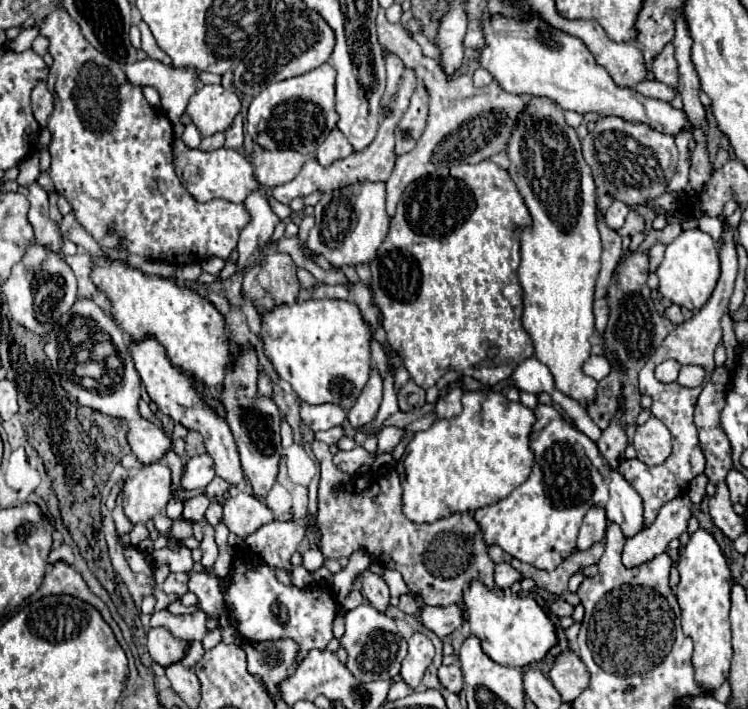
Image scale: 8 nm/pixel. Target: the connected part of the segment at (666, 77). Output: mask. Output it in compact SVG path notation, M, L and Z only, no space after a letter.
M669 43L653 61L651 73L657 81L665 83L667 87L677 87L677 61L673 55L673 45Z

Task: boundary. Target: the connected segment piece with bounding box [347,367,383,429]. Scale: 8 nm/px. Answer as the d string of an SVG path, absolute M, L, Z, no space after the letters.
M373 367L367 385L363 387L359 399L355 401L355 405L347 413L347 419L353 425L353 429L361 429L375 419L377 409L381 405L381 391L383 391L383 383L381 383L379 369Z

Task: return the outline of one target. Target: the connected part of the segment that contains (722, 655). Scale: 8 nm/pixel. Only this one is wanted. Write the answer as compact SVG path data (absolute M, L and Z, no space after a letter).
M699 529L691 535L679 557L679 575L681 583L677 585L677 601L681 607L681 623L683 631L693 639L693 667L695 679L705 687L707 693L721 687L727 681L729 665L731 665L731 629L729 629L729 609L731 609L731 571L727 565L721 547L713 539L711 533Z

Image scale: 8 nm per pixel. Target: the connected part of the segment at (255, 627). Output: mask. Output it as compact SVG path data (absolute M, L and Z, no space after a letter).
M237 555L237 559L233 561L233 569L231 569L231 579L233 583L229 583L229 587L225 589L225 603L229 605L229 609L235 613L235 629L247 639L247 641L279 641L279 639L293 639L299 645L297 657L295 661L301 663L311 649L319 649L323 651L329 641L333 639L333 619L337 615L337 601L331 593L331 589L325 583L315 583L307 589L299 589L299 587L287 587L283 583L277 581L273 567L269 565L253 565L253 561L249 559L241 559L241 555Z

